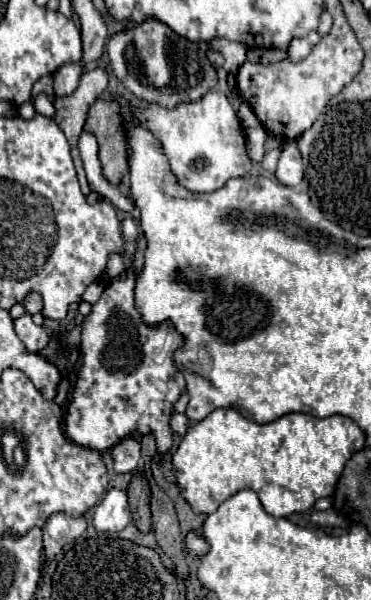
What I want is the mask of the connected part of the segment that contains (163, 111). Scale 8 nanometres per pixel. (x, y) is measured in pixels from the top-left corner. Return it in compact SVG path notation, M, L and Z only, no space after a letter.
M219 68L217 76L216 87L220 88L219 91L214 87L200 100L184 102L176 108L148 104L146 110L138 114L140 126L152 132L156 140L160 140L162 152L168 158L170 172L174 174L174 178L194 194L220 190L230 178L246 176L252 170L244 146L244 128L238 126L240 120L227 98L228 72L224 68Z

